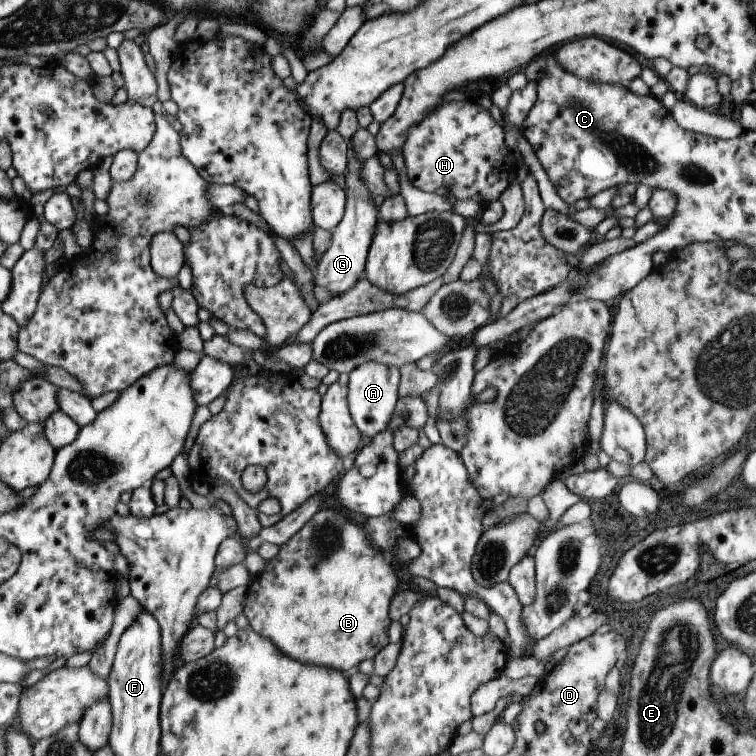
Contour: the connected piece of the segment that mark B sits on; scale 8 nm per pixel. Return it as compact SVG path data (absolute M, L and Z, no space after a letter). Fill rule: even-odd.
M321 508L315 512L308 522L293 534L287 542L278 546L279 552L273 558L266 561L263 571L251 576L242 610L245 618L248 620L248 625L257 634L267 637L283 654L287 654L289 658L299 660L299 662L311 662L311 664L329 666L329 668L345 672L345 670L353 668L362 660L373 658L388 643L387 626L389 626L391 621L388 614L389 602L391 602L391 597L395 594L401 580L396 575L397 566L395 566L394 560L386 561L382 552L372 545L369 533L370 529L363 524L353 523L343 512L340 513L331 508Z

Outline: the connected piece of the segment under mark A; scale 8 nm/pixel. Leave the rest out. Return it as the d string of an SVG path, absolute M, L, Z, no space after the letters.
M367 361L351 369L347 376L348 411L362 436L373 438L377 433L385 430L394 411L398 399L399 371L394 366L387 366L377 361Z

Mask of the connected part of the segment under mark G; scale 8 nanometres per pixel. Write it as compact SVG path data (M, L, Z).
M349 146L347 172L344 172L345 196L344 213L337 226L330 232L329 248L323 253L313 268L312 283L321 286L332 296L339 296L349 290L363 276L366 254L371 244L372 234L378 220L378 200L364 188L358 177L362 163L355 160Z

